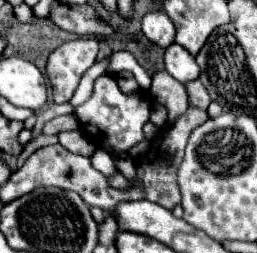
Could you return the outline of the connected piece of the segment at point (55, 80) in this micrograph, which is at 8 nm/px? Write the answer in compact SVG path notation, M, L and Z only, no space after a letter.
M80 36L76 40L64 42L48 56L48 78L54 90L54 102L64 104L76 92L82 74L96 62L98 54L96 36Z

